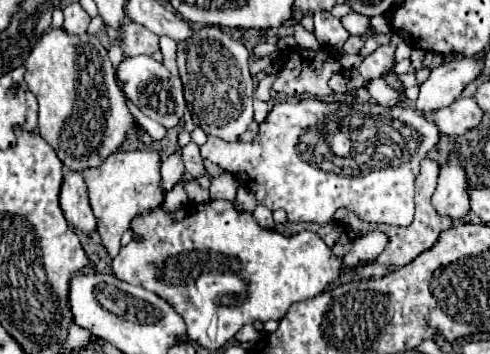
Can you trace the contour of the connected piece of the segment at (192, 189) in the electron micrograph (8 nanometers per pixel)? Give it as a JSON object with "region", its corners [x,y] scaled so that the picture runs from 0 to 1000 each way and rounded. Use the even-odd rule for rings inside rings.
{"region":[[[392,508],[388,520],[380,520],[380,542],[384,542],[388,565],[392,565],[392,571],[400,571],[400,576],[408,576],[408,571],[424,571],[424,565],[429,565],[424,537],[408,531],[408,525],[400,520],[400,508]]]}

